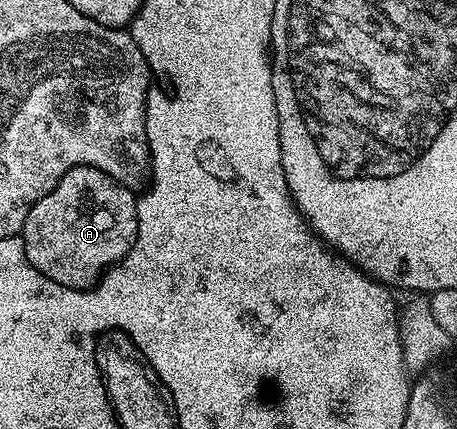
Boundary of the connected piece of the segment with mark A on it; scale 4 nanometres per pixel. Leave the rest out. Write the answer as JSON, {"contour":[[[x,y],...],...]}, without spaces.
{"contour":[[[76,166],[64,174],[59,180],[59,184],[55,184],[55,188],[51,192],[47,192],[47,196],[43,196],[43,200],[39,200],[39,204],[35,204],[35,208],[31,208],[31,212],[27,212],[27,220],[19,237],[25,243],[27,260],[40,274],[55,280],[55,284],[63,284],[67,288],[75,288],[76,290],[87,290],[96,287],[102,275],[110,268],[118,265],[121,259],[129,257],[129,249],[137,242],[137,198],[130,187],[123,185],[122,182],[115,181],[103,172],[99,172],[99,168]]]}

